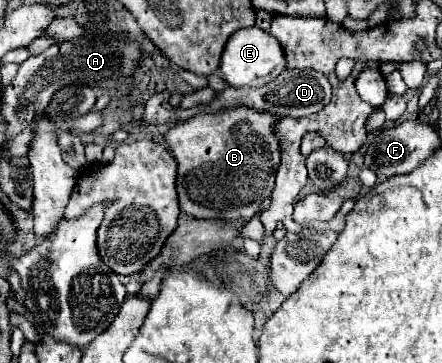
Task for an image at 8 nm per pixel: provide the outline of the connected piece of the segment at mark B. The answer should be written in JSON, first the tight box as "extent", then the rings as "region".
{"extent":[166,108,280,218],"region":[[[220,108],[218,112],[198,112],[196,116],[178,122],[168,134],[166,144],[178,162],[178,198],[180,208],[192,218],[252,218],[262,200],[274,190],[274,176],[280,164],[278,136],[274,136],[276,116],[258,112],[254,108]]]}

